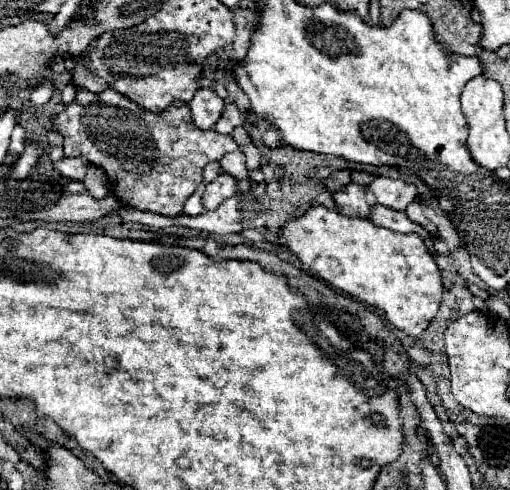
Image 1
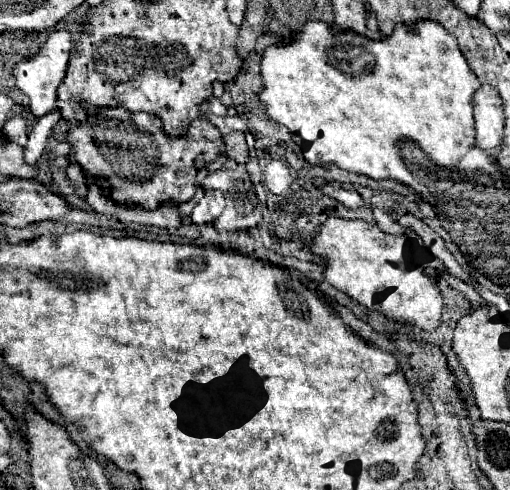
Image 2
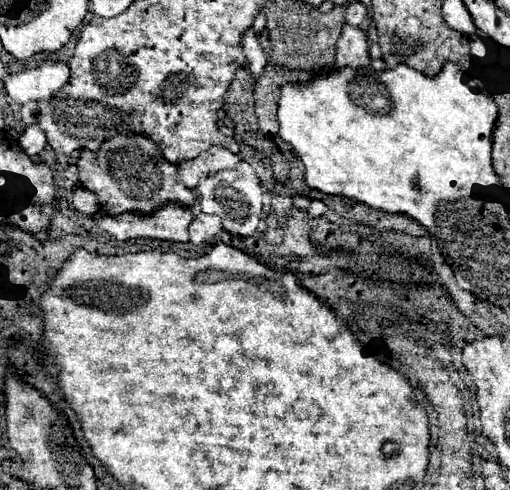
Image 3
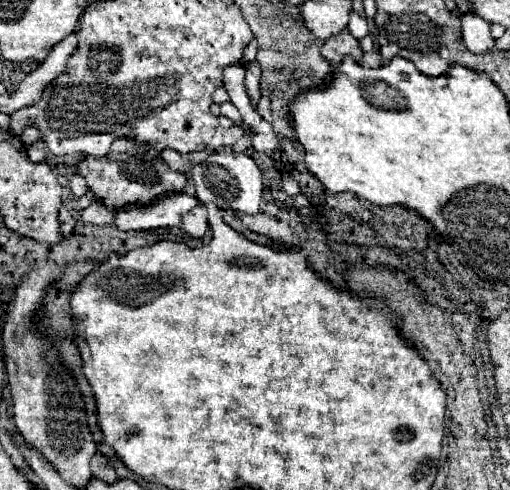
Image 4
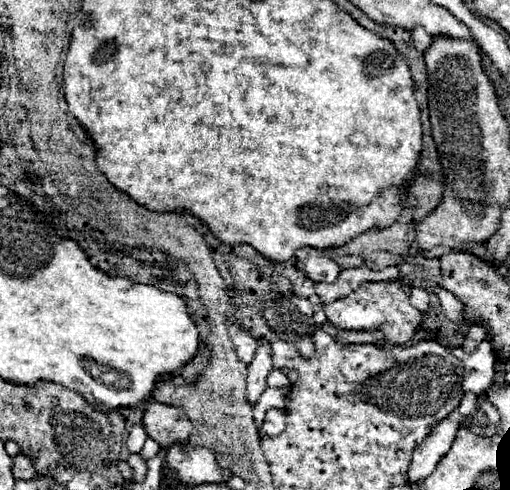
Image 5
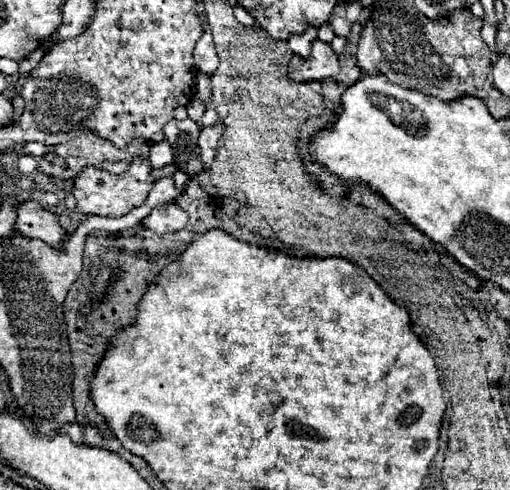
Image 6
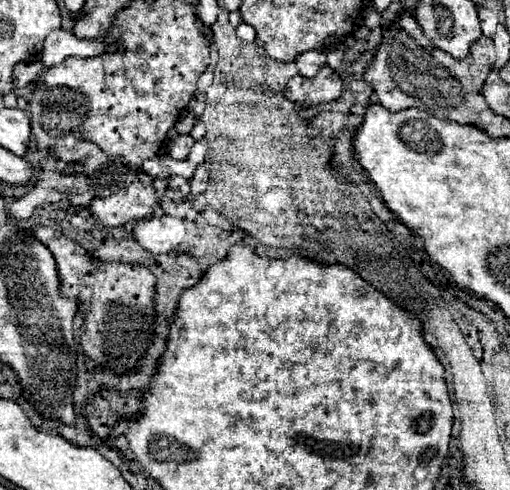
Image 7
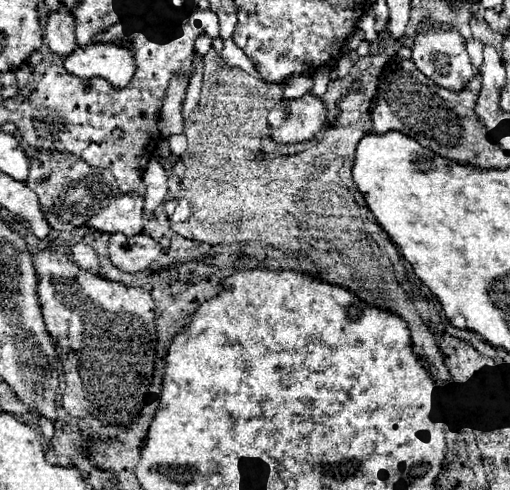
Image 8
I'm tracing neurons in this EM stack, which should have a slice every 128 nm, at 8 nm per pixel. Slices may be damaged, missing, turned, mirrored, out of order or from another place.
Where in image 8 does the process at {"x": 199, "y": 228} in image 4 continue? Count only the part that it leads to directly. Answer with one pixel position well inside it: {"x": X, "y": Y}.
{"x": 132, "y": 254}

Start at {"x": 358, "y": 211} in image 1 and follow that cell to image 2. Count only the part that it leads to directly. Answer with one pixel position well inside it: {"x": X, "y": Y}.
{"x": 350, "y": 198}

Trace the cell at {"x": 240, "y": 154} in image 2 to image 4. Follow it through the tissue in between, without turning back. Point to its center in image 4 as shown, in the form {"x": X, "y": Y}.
{"x": 180, "y": 162}

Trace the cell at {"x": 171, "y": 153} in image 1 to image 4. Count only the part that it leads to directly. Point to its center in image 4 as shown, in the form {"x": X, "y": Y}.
{"x": 132, "y": 173}

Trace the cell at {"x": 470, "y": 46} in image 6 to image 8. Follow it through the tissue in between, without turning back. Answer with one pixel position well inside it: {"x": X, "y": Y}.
{"x": 443, "y": 121}

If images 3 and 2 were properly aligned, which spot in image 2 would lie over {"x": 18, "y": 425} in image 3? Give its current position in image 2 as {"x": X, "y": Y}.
{"x": 23, "y": 416}

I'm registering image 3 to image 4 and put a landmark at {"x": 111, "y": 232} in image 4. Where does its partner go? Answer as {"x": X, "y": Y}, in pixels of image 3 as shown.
{"x": 110, "y": 243}

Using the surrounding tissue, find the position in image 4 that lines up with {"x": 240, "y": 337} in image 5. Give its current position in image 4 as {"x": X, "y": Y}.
{"x": 266, "y": 152}

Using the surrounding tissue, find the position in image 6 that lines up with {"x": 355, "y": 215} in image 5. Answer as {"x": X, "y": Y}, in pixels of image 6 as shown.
{"x": 138, "y": 271}

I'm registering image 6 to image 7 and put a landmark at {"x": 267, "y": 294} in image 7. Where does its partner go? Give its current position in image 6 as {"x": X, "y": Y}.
{"x": 263, "y": 284}

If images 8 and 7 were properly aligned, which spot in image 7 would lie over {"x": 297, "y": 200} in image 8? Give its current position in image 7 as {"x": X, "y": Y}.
{"x": 309, "y": 183}

